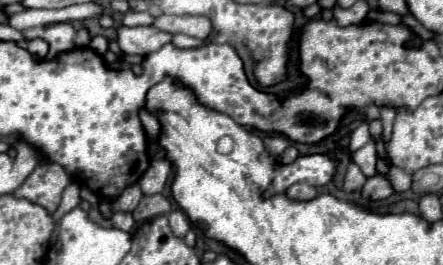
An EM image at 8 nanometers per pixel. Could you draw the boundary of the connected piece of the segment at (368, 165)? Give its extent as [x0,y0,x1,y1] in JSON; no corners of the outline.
[354,139,376,177]

